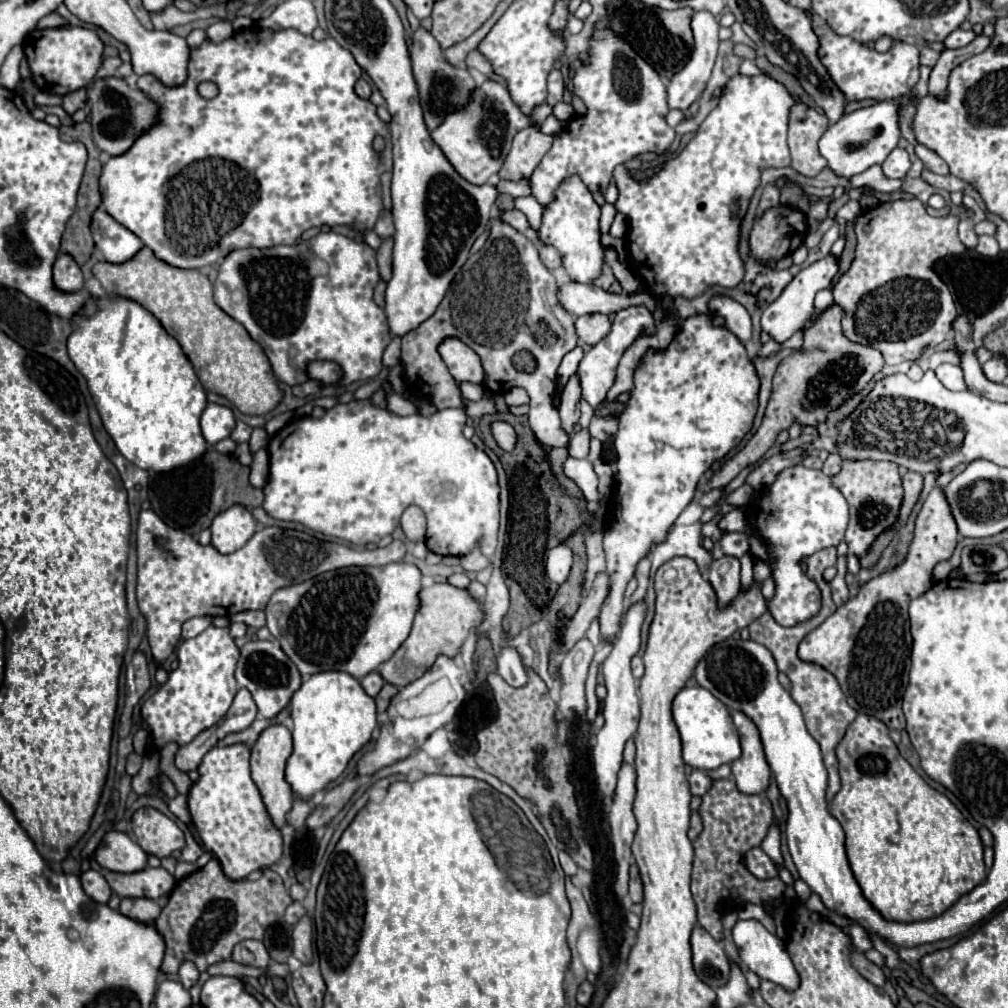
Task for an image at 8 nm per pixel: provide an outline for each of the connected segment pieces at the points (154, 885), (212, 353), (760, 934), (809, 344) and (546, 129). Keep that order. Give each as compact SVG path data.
M144 867L136 873L114 873L102 869L102 875L120 897L160 899L162 895L170 895L176 885L176 879L164 867Z
M142 247L132 259L124 263L98 261L92 267L106 297L124 297L148 309L174 337L184 355L192 361L194 371L206 391L226 397L238 411L246 415L266 415L280 399L276 377L262 347L246 333L246 329L226 315L212 299L212 283L206 275L192 269L178 269L154 257L148 247Z
M750 919L750 921L738 921L734 925L734 929L732 929L732 935L734 935L734 943L736 943L738 951L740 951L740 959L742 959L742 963L750 971L754 971L762 979L768 979L768 981L784 987L786 991L796 991L798 989L800 975L794 969L794 963L790 961L790 955L788 955L784 943L776 935L768 933L762 927L762 923L758 923L754 919Z
M832 305L814 319L812 327L804 329L802 347L792 355L788 355L786 359L782 359L776 369L770 403L758 433L748 441L748 445L736 457L726 461L722 469L714 473L714 477L702 487L702 491L724 489L744 467L758 463L766 455L766 451L776 443L778 433L790 429L794 423L810 427L826 423L830 411L840 409L842 403L846 403L856 391L862 391L872 381L872 377L882 371L884 367L882 353L870 345L860 345L850 341L842 331L840 325L842 317L844 317L842 307Z
M551 115L542 123L542 133L556 135L556 133L562 131L564 125L566 125L566 121L560 121L560 119L556 119L554 115Z

